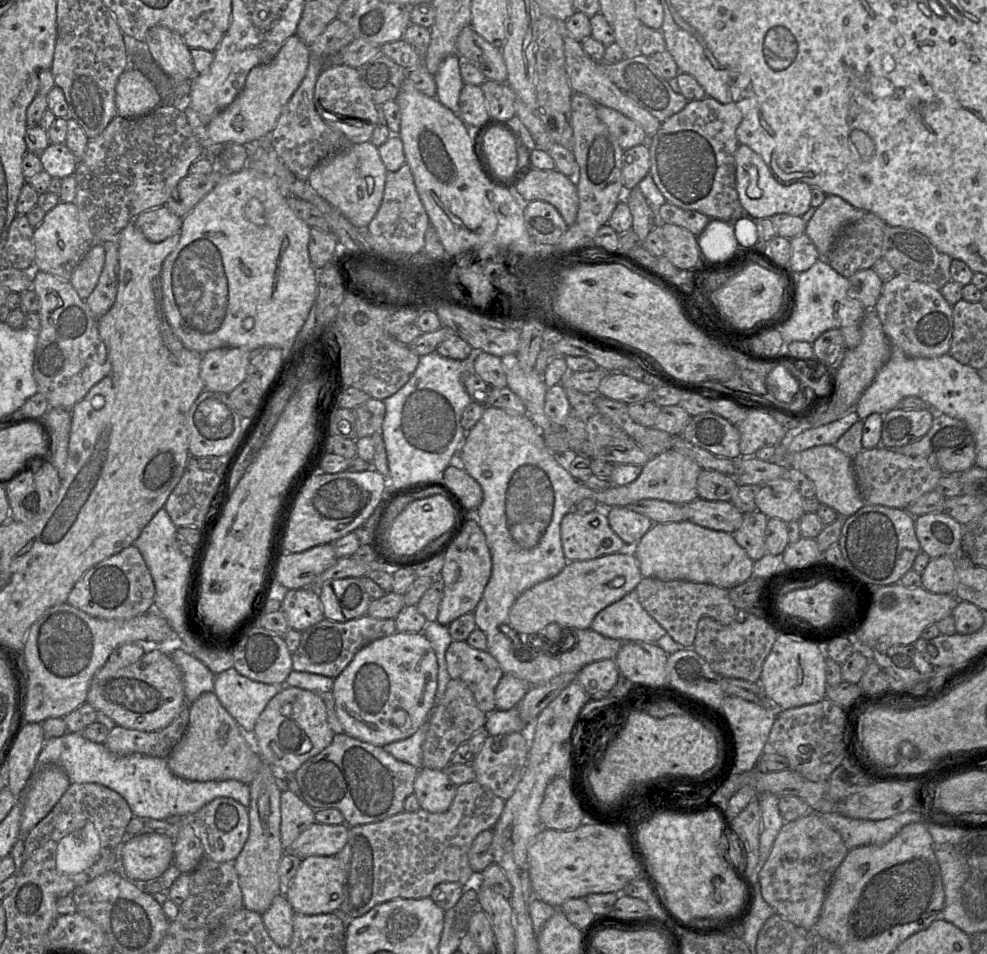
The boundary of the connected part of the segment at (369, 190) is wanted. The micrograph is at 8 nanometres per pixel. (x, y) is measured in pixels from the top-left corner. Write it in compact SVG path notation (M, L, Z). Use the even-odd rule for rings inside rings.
M367 141L350 144L347 149L323 159L310 173L308 183L353 226L366 228L381 205L387 173L378 147Z

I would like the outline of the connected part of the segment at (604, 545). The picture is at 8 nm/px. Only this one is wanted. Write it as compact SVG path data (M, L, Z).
M604 508L585 514L568 512L560 525L561 542L567 561L591 560L619 552L625 543L611 529Z

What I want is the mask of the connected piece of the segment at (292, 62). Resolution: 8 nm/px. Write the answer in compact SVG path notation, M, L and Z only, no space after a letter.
M297 35L289 37L270 62L255 66L249 71L240 94L207 125L204 125L184 104L183 109L188 122L203 146L203 150L214 150L232 143L250 144L254 140L271 135L284 106L305 76L309 56L309 46L302 39Z

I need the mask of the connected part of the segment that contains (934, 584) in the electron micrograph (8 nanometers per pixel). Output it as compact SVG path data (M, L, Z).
M943 555L930 559L921 574L922 587L935 594L954 595L956 557Z

